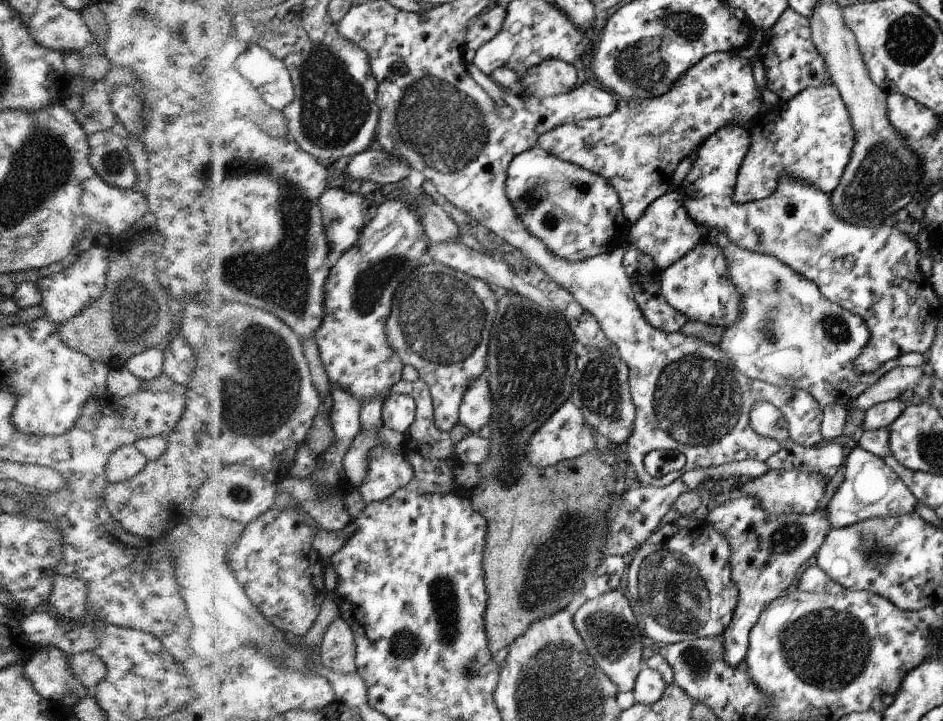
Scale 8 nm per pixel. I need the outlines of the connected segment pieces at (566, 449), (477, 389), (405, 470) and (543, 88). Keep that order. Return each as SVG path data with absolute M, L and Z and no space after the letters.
M566 402L561 409L550 417L529 441L529 450L526 454L526 460L534 468L548 468L556 466L560 462L570 460L592 450L596 446L594 432L589 423L585 421L582 410L572 402Z
M485 373L466 389L464 400L461 402L459 424L468 426L473 434L477 434L491 419L492 411L493 394Z
M378 446L370 456L370 478L358 490L366 503L384 501L406 488L416 479L416 474L406 453L398 454L386 446Z
M558 59L544 61L528 74L518 74L526 92L538 98L568 94L576 87L577 76L574 65Z

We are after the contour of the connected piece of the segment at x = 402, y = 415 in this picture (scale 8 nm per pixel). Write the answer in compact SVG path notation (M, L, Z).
M393 393L385 402L384 414L386 426L408 432L420 416L417 399L406 393Z

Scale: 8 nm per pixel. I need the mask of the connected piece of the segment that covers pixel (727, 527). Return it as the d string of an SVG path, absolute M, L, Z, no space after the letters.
M735 494L730 500L726 500L721 506L710 510L706 521L712 522L714 527L729 540L729 546L732 548L730 563L733 564L733 579L737 584L741 594L739 596L739 604L736 608L736 614L733 617L732 624L722 634L726 644L726 662L730 666L739 666L745 662L745 658L749 652L749 637L752 634L754 626L760 620L760 616L765 612L765 609L772 604L774 598L782 596L782 592L796 583L798 580L798 589L818 594L840 594L845 591L842 585L834 582L828 574L816 562L810 564L810 568L802 574L804 564L814 558L816 552L820 552L818 548L824 544L826 534L830 530L833 523L830 522L824 509L816 509L814 514L799 515L799 514L770 514L765 507L760 506L760 500L757 498L748 498L748 496L738 496Z

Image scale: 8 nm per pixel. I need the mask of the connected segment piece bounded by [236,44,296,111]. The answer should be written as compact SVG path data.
M252 45L240 58L238 70L273 108L284 111L296 100L296 85L287 62L260 45Z

